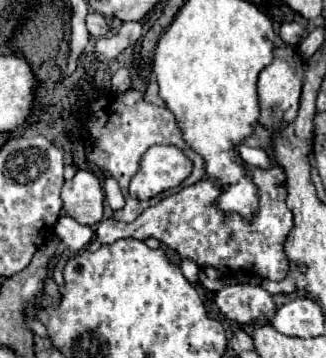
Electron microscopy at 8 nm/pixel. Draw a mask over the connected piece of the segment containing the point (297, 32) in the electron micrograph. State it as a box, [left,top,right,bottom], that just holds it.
[279,23,303,47]

